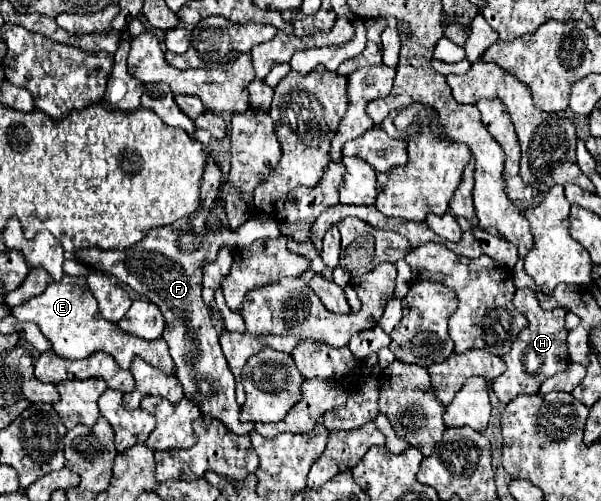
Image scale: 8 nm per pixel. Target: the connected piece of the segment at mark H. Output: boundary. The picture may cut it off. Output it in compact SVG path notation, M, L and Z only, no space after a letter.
M516 289L514 307L524 317L528 317L528 327L522 329L520 337L516 337L516 341L512 343L512 351L508 355L504 355L506 371L492 381L492 391L496 393L496 397L502 403L510 403L520 393L528 393L528 395L538 393L540 385L548 377L556 375L558 371L564 371L568 367L568 363L570 363L568 349L566 349L568 331L564 327L564 317L566 317L568 309L556 307L552 311L544 311L538 305L538 299L536 299L532 289Z

